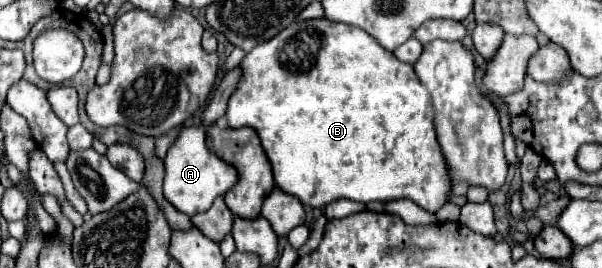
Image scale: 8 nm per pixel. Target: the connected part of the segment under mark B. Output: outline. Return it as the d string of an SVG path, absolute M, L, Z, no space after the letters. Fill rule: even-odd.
M325 17L321 19L311 19L311 21L297 21L283 29L279 35L269 39L263 45L257 45L251 53L245 55L241 61L243 67L243 79L239 83L239 89L231 95L229 99L229 109L227 109L227 125L229 127L253 127L263 143L263 149L273 165L273 175L275 183L279 189L285 193L291 193L301 199L303 205L311 207L325 207L331 201L345 198L359 203L369 203L369 201L395 201L401 197L409 197L415 201L419 207L423 207L429 213L437 213L447 201L451 193L451 173L447 171L447 161L443 161L443 153L437 143L437 133L435 133L435 123L433 123L433 105L431 105L431 95L429 91L421 85L419 77L415 75L415 69L409 63L399 61L391 51L383 49L369 33L365 33L359 27L349 27L345 23L333 23ZM317 191L315 199L311 199L311 193Z

